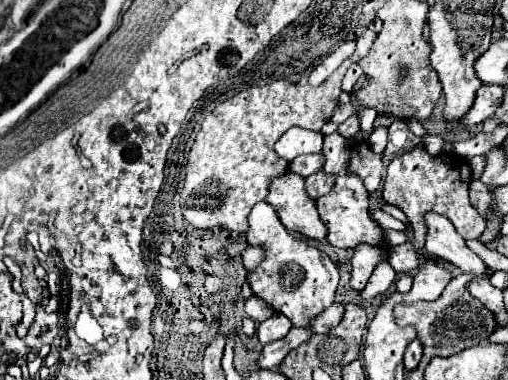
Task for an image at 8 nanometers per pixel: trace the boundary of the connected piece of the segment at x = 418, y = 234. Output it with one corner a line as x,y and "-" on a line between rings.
415,147
411,151
397,155
387,165
387,177
383,183
383,201
397,205
405,211
413,227
413,245
417,249
425,245
425,235
427,235
425,215
429,211
449,219
463,239
479,239
481,233
485,231
485,221
469,203
469,183
471,183
471,169
465,159
453,153
443,153
433,157
427,153
427,149

